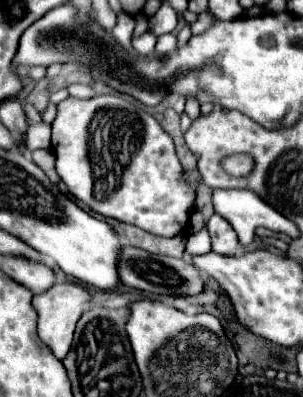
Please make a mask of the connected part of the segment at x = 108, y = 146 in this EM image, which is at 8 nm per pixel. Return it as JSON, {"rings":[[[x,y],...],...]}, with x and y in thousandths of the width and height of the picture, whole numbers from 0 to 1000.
{"rings":[[[314,242],[294,252],[221,247],[188,267],[188,297],[168,317],[168,373],[188,398],[188,438],[254,504],[281,509],[333,544],[459,569],[512,594],[564,599],[611,584],[630,534],[644,529],[644,484],[604,453],[604,423],[578,393],[564,348],[479,277],[399,242]]]}

